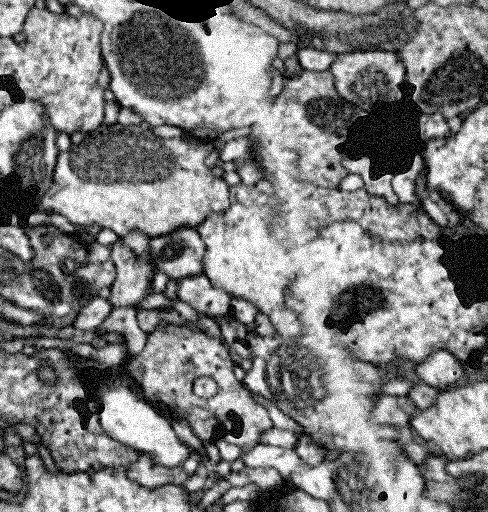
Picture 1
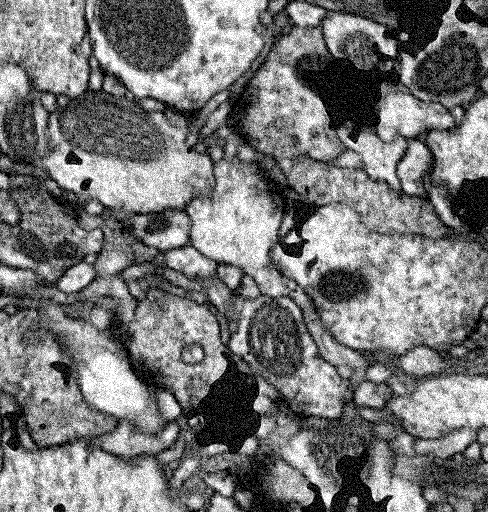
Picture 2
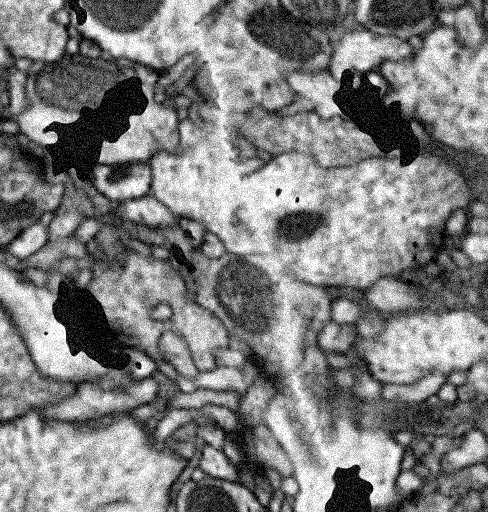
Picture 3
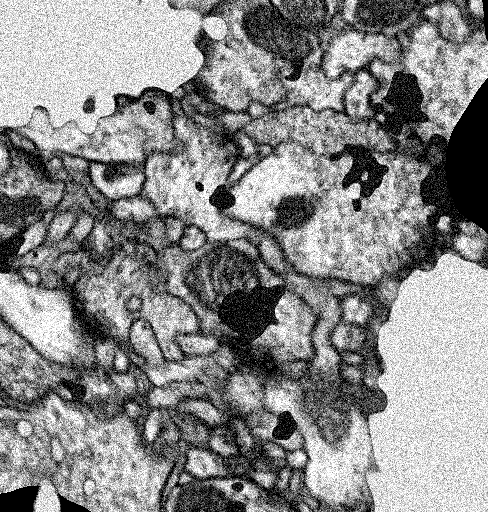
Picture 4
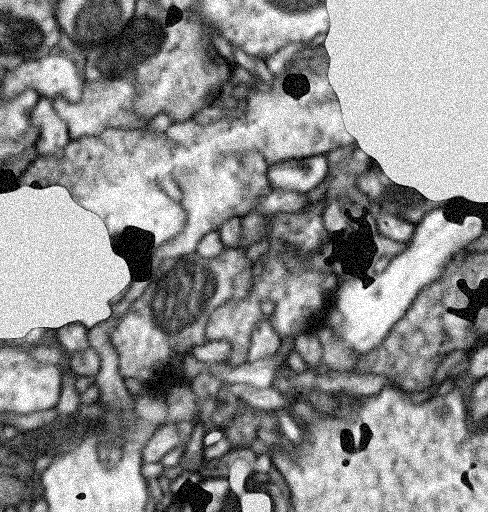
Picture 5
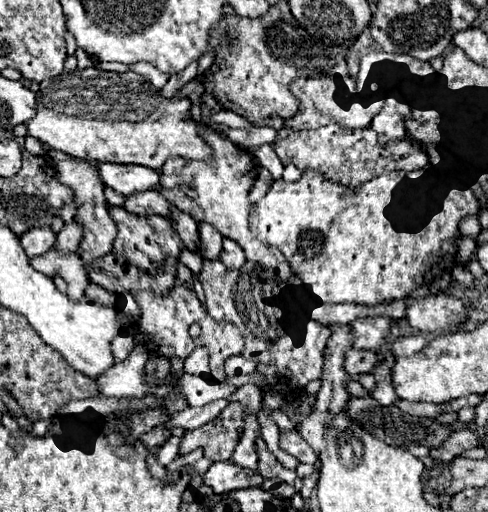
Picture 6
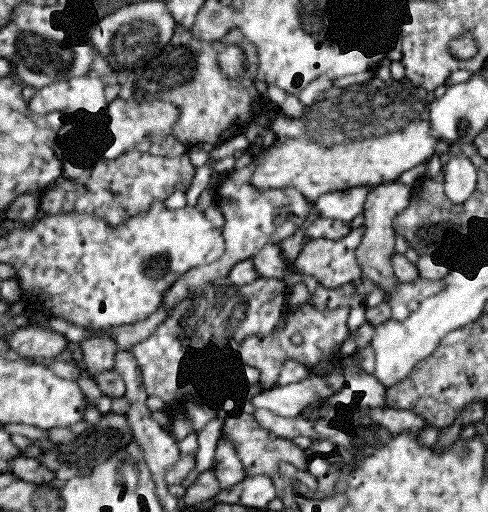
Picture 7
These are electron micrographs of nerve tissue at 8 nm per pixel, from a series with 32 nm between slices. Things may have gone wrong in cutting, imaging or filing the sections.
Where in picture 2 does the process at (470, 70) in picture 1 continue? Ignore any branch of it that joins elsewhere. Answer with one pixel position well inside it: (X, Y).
(453, 40)

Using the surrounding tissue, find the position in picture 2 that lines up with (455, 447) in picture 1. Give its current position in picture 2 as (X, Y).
(427, 427)

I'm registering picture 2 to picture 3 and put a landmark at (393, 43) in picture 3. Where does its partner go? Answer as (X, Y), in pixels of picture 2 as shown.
(438, 113)

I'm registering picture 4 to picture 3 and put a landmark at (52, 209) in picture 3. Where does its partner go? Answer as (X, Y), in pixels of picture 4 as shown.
(55, 205)

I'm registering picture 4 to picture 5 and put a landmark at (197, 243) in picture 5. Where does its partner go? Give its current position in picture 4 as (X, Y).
(206, 234)

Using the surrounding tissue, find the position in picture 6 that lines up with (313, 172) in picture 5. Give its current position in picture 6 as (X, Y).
(115, 178)

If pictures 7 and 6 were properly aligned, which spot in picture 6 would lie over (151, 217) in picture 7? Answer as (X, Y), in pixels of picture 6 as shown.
(318, 190)

